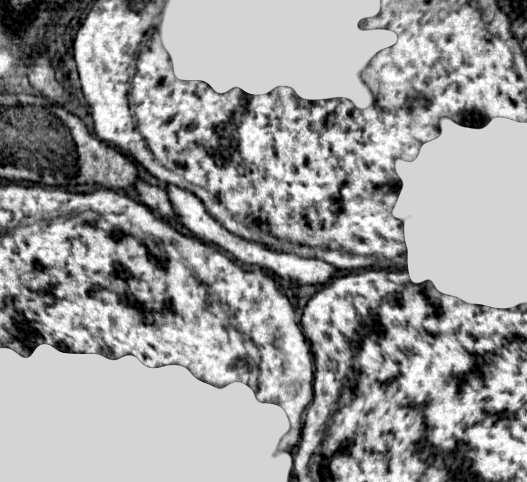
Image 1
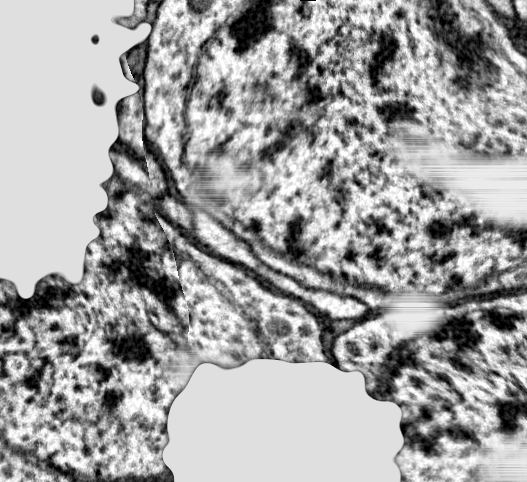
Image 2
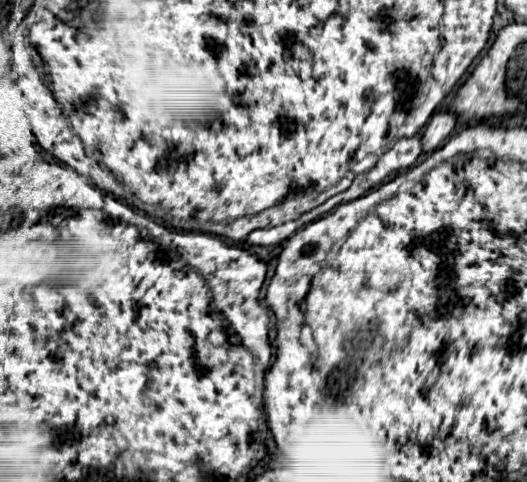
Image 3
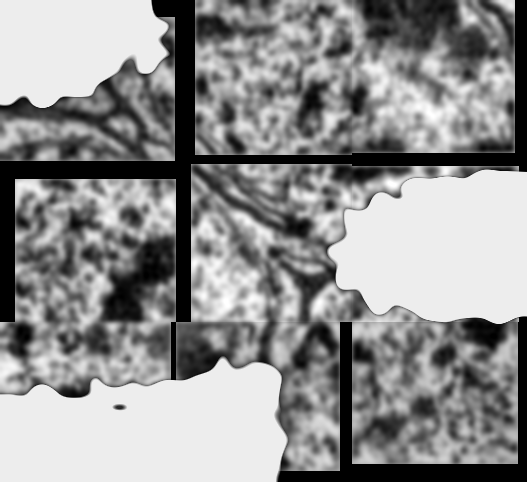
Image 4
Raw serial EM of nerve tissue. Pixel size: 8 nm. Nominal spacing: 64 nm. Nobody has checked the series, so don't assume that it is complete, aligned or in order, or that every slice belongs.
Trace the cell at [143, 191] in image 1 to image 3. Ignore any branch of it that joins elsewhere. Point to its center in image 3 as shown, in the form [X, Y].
[439, 129]

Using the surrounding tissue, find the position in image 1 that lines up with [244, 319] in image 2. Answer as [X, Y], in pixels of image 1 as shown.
[225, 303]

